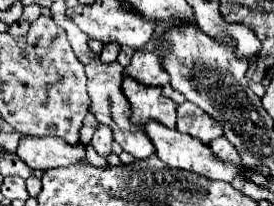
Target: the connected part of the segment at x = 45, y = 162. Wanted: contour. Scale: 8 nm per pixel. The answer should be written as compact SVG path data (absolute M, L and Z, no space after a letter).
M23 137L17 147L17 155L31 167L31 169L53 169L53 167L65 167L71 163L79 163L85 159L85 147L69 147L69 143L63 143L63 139L35 139L35 137Z

